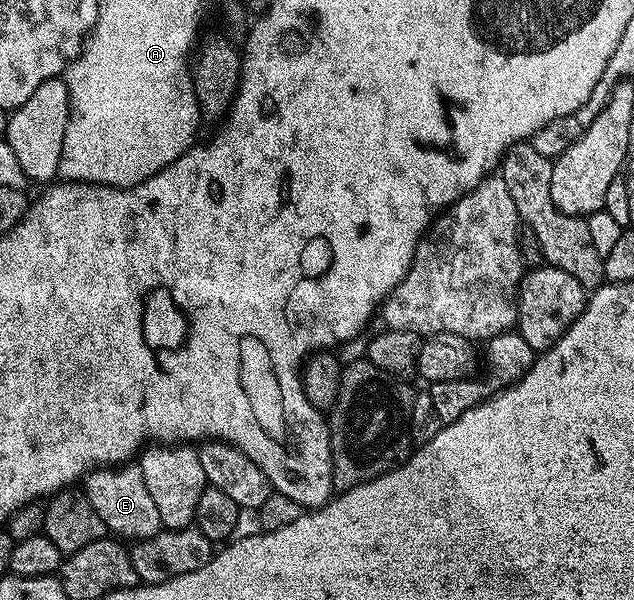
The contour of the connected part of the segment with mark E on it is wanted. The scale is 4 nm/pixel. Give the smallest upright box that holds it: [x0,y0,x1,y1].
[83,463,163,541]

